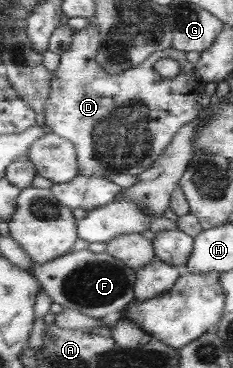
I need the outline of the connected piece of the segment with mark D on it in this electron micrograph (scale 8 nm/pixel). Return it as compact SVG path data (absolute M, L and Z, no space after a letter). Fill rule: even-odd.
M93 21L88 27L73 30L71 48L60 55L60 63L52 72L52 87L46 102L45 122L53 133L73 142L78 154L79 175L103 177L111 172L138 175L166 151L178 132L195 120L201 112L199 100L205 98L204 81L187 60L187 52L174 46L151 55L142 66L128 68L113 76L99 64L96 56L102 48L103 38L99 25ZM163 58L172 58L179 63L179 74L166 79L153 66Z

